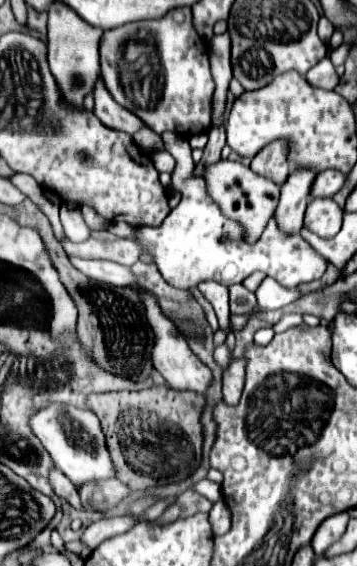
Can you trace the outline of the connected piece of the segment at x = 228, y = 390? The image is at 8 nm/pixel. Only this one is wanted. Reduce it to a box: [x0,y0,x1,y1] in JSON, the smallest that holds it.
[223,359,245,405]

